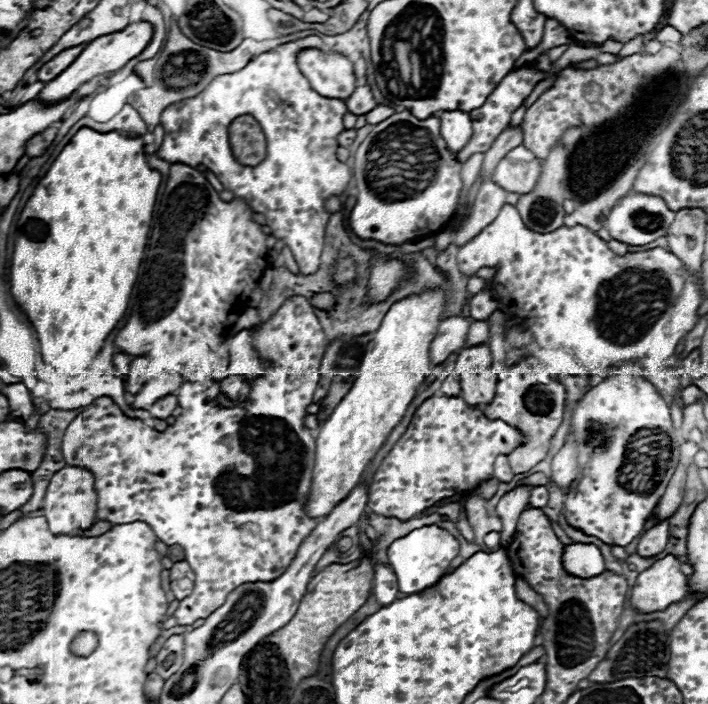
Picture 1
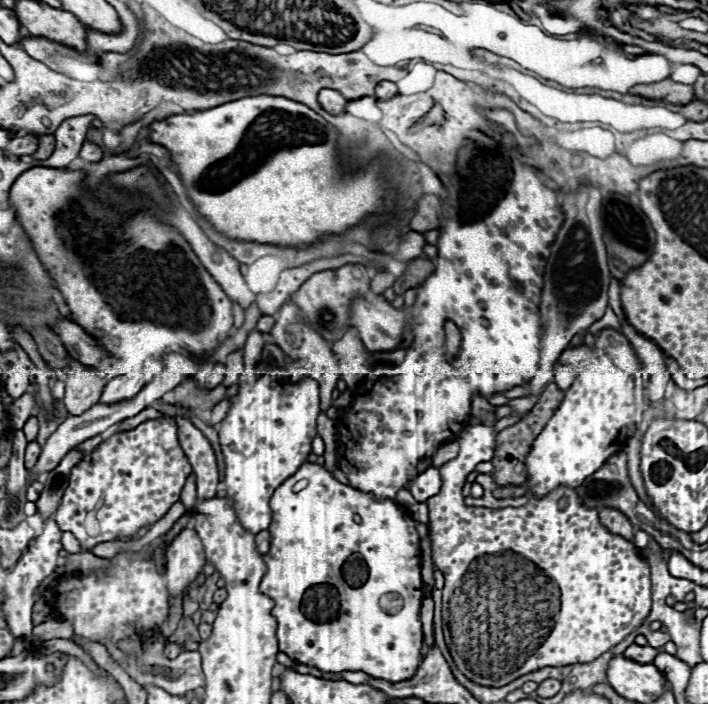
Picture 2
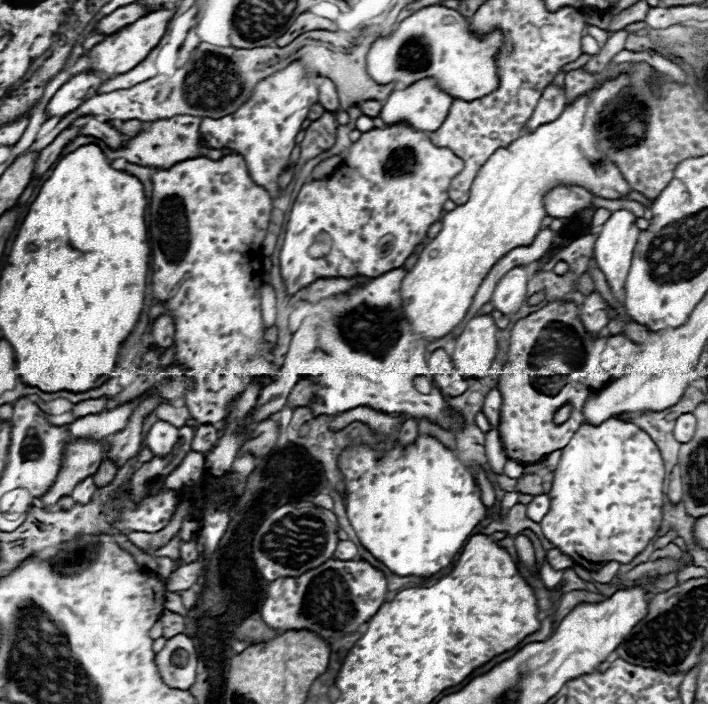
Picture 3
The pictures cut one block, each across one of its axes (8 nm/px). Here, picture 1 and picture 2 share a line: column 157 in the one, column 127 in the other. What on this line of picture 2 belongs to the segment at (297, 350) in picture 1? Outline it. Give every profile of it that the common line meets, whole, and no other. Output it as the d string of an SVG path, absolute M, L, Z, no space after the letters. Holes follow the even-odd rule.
M146 420L128 432L112 434L92 454L84 454L72 468L70 484L54 520L62 532L72 532L90 550L100 542L130 536L160 520L180 500L190 474L192 466L178 444L174 420Z

